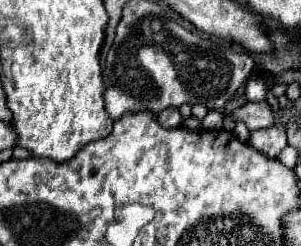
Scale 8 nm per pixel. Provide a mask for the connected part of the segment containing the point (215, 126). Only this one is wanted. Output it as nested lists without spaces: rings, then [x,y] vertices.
[[[209,111],[202,120],[202,129],[205,130],[219,130],[223,124],[223,114],[216,111]]]

